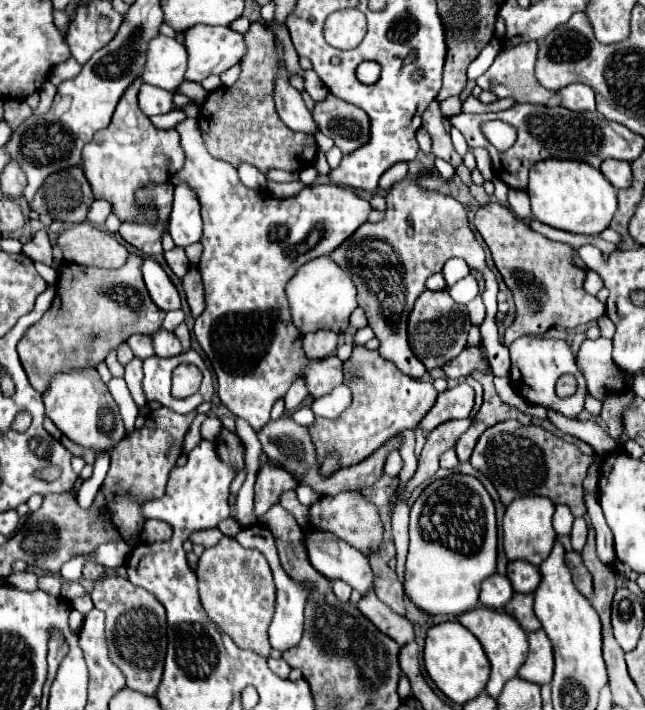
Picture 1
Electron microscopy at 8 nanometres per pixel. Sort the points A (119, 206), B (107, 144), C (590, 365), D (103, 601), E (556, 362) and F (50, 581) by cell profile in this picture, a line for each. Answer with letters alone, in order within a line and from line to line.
A B
C
D
E
F

